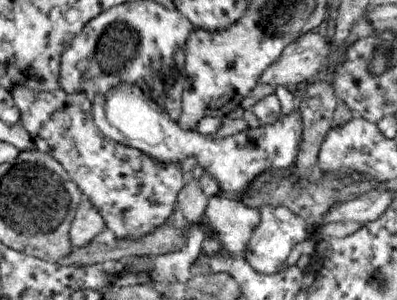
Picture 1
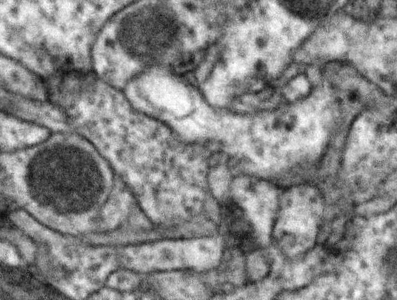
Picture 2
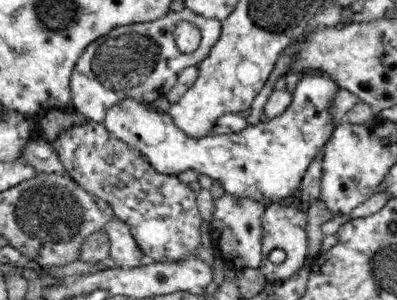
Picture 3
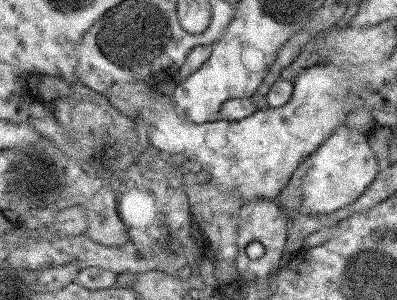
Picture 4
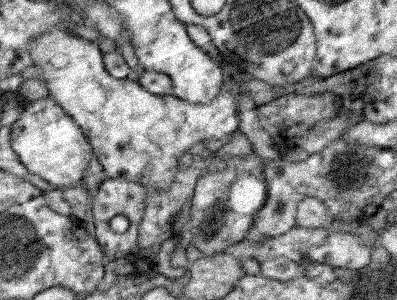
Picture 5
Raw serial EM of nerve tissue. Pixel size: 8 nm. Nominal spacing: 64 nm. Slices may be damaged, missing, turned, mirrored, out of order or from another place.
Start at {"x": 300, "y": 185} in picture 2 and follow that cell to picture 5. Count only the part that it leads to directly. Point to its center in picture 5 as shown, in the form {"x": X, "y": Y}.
{"x": 114, "y": 198}

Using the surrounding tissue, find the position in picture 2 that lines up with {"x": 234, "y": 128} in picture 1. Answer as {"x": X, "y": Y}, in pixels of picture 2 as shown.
{"x": 262, "y": 109}

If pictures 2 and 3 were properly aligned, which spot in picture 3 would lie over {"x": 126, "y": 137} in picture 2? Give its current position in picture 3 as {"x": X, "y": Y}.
{"x": 108, "y": 169}

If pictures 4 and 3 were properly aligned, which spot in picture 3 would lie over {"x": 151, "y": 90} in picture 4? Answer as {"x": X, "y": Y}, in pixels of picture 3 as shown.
{"x": 146, "y": 111}

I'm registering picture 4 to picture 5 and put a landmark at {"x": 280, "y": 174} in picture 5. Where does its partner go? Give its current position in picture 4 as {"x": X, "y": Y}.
{"x": 105, "y": 186}

